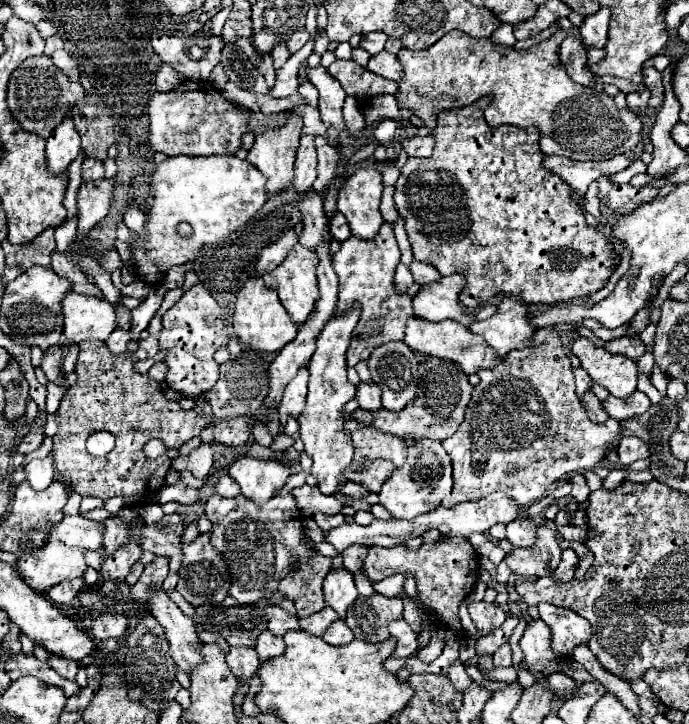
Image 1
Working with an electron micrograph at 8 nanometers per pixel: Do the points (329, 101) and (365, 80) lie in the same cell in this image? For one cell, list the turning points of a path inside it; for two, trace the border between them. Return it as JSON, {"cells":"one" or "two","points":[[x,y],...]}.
{"cells":"two","points":[[326,68],[326,70],[334,78],[336,78],[336,80],[342,85],[342,88],[344,89],[344,92],[346,92],[347,95]]}

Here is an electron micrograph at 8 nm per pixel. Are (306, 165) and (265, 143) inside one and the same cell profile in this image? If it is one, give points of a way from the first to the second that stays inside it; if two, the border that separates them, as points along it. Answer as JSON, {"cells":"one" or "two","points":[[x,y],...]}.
{"cells":"two","points":[[293,183],[293,177],[295,176],[296,152],[300,143],[301,136]]}

